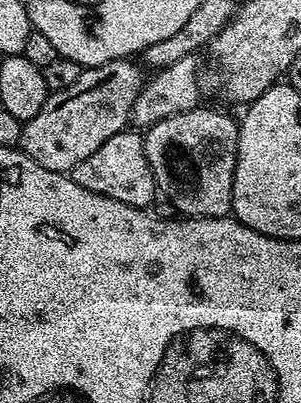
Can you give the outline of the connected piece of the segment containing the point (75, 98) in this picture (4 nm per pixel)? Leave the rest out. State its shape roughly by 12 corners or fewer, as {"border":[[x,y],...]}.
{"border":[[132,59],[49,93],[18,148],[71,174],[125,132],[146,80]]}

